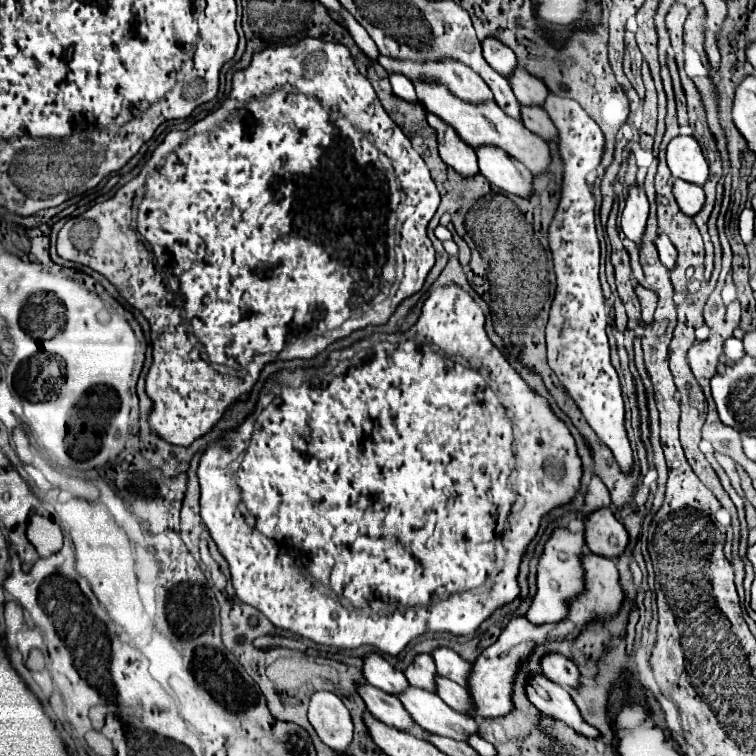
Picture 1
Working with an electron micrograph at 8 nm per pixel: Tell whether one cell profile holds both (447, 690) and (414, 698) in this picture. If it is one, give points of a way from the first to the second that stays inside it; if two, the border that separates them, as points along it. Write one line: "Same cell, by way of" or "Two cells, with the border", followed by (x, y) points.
Two cells, with the border (437, 693), (438, 696), (440, 696), (440, 698), (444, 700), (444, 702), (448, 704), (450, 708), (452, 708), (452, 710), (472, 715)

